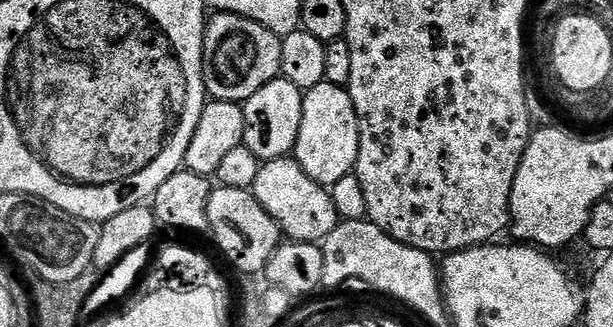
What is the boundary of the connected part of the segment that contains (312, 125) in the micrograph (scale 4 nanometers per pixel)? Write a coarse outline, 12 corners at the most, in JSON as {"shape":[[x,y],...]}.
{"shape":[[347,87],[304,92],[294,158],[332,188],[353,174],[360,122]]}

